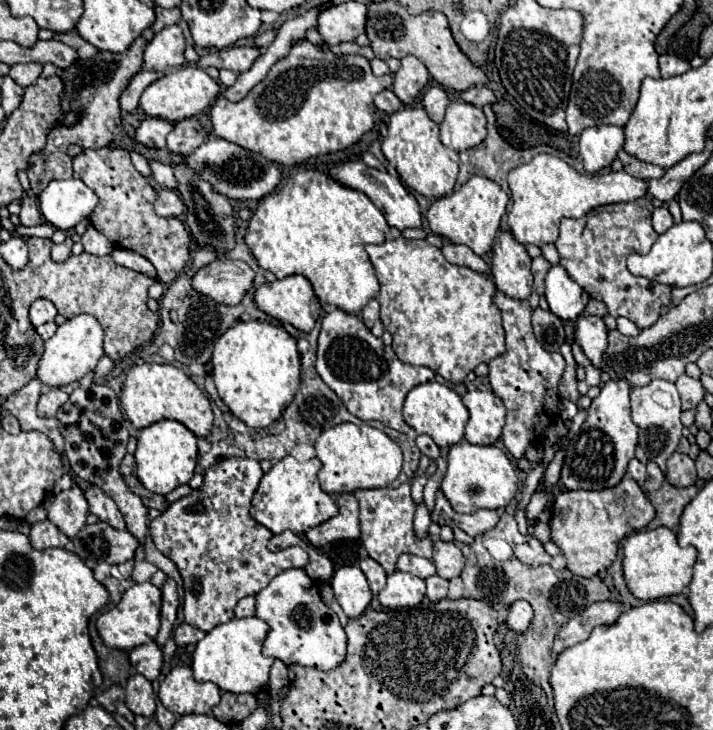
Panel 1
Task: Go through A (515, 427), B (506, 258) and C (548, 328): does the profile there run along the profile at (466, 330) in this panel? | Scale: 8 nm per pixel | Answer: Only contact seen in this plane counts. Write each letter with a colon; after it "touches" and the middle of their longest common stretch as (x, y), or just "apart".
A: touches (502, 326)
B: touches (494, 283)
C: apart

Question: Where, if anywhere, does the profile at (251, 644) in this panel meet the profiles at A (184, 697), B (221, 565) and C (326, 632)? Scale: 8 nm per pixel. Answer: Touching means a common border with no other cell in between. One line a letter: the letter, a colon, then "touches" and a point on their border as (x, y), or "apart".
A: touches (204, 681)
B: touches (219, 624)
C: touches (265, 637)

